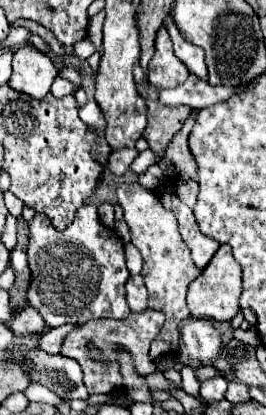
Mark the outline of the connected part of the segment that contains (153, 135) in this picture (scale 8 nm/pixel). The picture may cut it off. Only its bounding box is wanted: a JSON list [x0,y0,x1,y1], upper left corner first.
[137,84,189,162]

